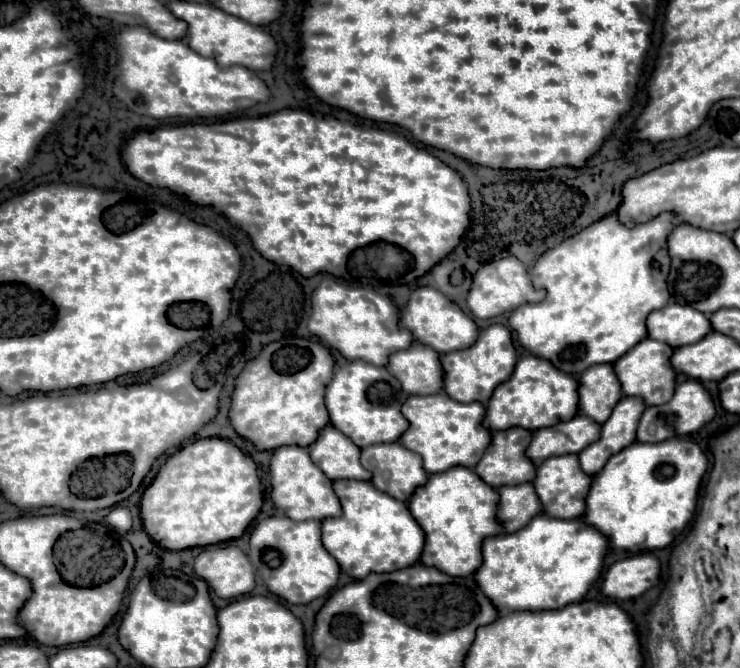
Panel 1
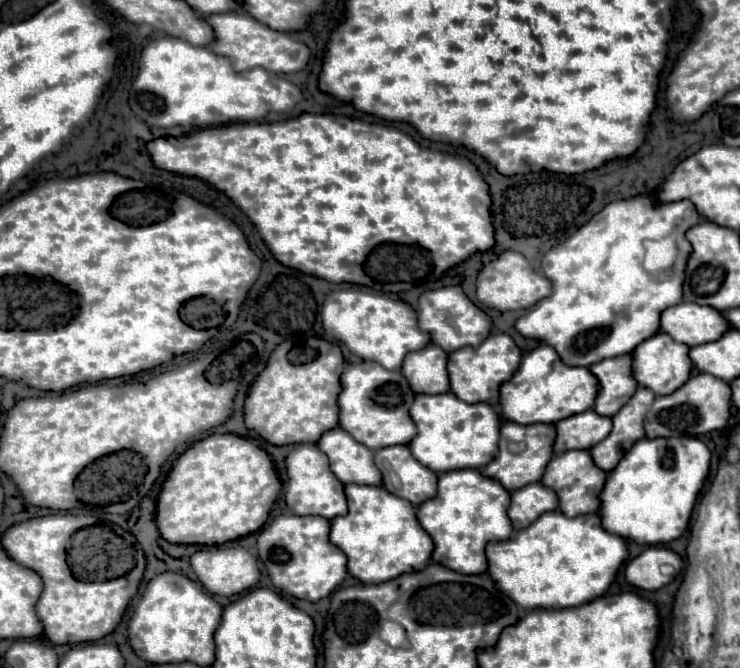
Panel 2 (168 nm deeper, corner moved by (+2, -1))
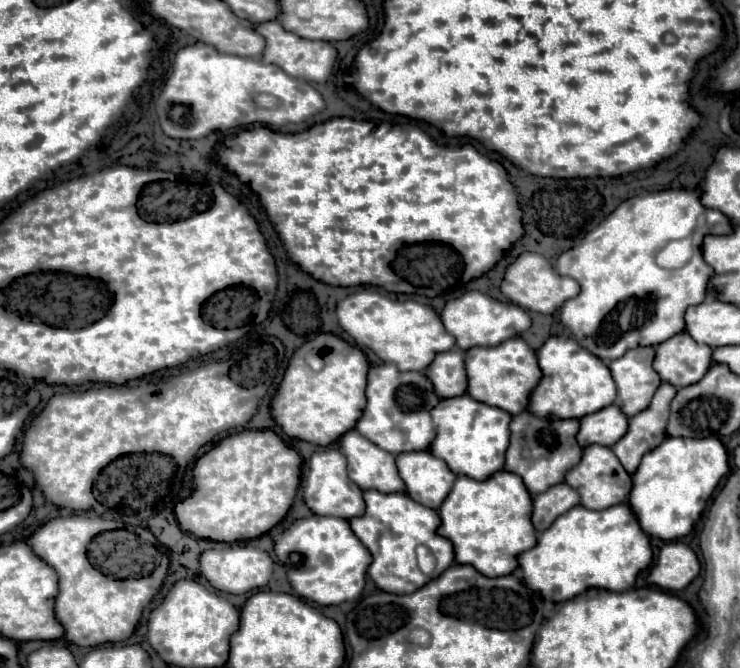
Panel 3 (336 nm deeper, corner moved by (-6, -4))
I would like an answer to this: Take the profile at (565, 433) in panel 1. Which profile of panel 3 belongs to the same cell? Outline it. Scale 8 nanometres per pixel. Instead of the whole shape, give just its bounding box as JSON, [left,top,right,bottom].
[576,405,628,449]

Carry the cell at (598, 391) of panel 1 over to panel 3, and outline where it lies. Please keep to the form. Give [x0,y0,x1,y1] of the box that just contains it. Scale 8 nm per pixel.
[608,347,662,417]

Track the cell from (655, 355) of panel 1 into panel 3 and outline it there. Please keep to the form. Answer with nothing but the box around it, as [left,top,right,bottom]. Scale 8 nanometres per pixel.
[654,333,712,387]

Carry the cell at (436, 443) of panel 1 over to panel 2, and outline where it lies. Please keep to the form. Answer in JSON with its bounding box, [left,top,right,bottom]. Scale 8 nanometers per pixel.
[410,392,502,474]

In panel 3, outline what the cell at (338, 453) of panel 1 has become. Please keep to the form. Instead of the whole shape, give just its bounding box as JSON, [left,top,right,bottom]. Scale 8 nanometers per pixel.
[340,429,404,493]

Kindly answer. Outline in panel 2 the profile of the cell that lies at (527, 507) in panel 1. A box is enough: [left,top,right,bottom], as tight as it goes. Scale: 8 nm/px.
[508,482,558,530]

